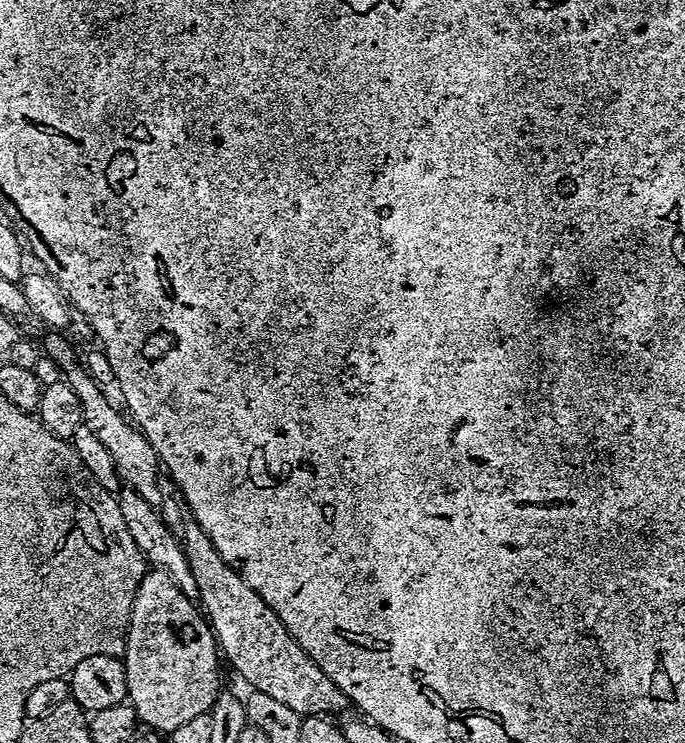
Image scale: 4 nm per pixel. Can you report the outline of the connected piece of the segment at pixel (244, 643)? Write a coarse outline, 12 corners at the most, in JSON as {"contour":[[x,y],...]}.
{"contour":[[193,520],[180,540],[205,619],[249,689],[301,718],[342,690]]}

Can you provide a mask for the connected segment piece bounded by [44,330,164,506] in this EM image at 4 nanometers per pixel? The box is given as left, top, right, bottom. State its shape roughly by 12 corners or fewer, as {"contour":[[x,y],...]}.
{"contour":[[52,330],[44,352],[78,396],[82,425],[114,458],[116,475],[163,505],[150,442]]}

